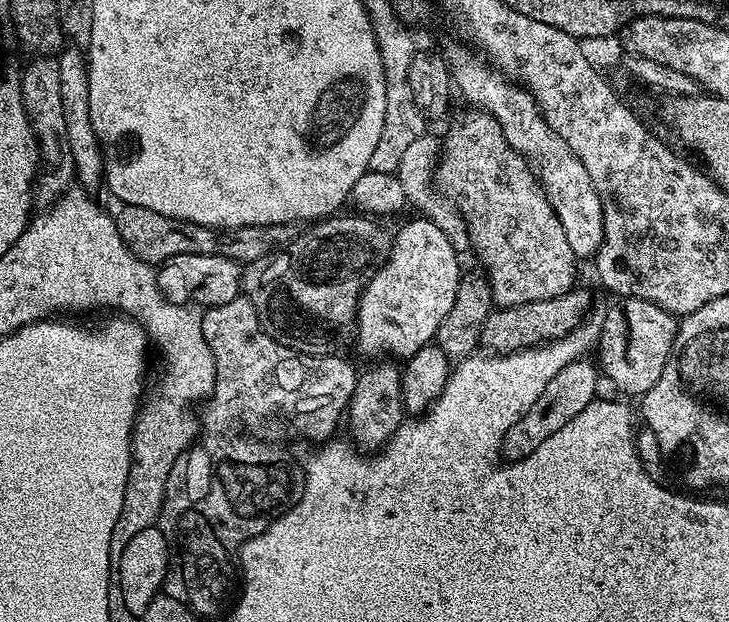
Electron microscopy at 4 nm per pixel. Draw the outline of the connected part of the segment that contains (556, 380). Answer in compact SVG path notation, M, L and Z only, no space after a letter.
M588 358L575 360L570 362L570 366L564 366L562 370L558 370L558 374L554 374L554 378L550 378L546 390L542 390L538 402L534 402L534 406L530 410L526 410L524 417L508 432L508 437L504 439L503 451L512 460L523 460L549 436L549 433L562 430L562 426L566 426L566 422L570 422L572 417L577 416L587 404L597 399L596 383L599 380L602 380L601 373L598 371L597 365Z

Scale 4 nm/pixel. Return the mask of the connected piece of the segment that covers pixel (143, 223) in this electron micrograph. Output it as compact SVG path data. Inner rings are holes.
M125 204L119 210L121 212L114 216L118 234L122 234L122 242L126 242L129 250L142 258L142 262L159 266L178 254L218 254L232 260L232 228L211 228L175 220L166 214L146 210L146 206Z

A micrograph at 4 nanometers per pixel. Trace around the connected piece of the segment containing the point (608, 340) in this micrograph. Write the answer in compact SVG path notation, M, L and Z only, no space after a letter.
M637 296L620 298L615 302L617 304L605 314L600 324L598 364L606 380L618 391L640 398L651 390L658 378L662 378L662 370L666 370L678 320L671 312L662 310L662 306L640 300Z

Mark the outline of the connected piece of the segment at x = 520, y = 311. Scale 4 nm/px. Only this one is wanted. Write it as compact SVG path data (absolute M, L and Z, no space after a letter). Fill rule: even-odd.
M573 290L558 298L531 300L522 306L509 308L497 307L486 318L486 326L482 326L480 344L488 347L485 349L492 354L517 352L523 348L537 348L540 344L547 344L549 340L569 336L575 328L579 328L582 323L580 315L591 304L592 300L586 293Z

